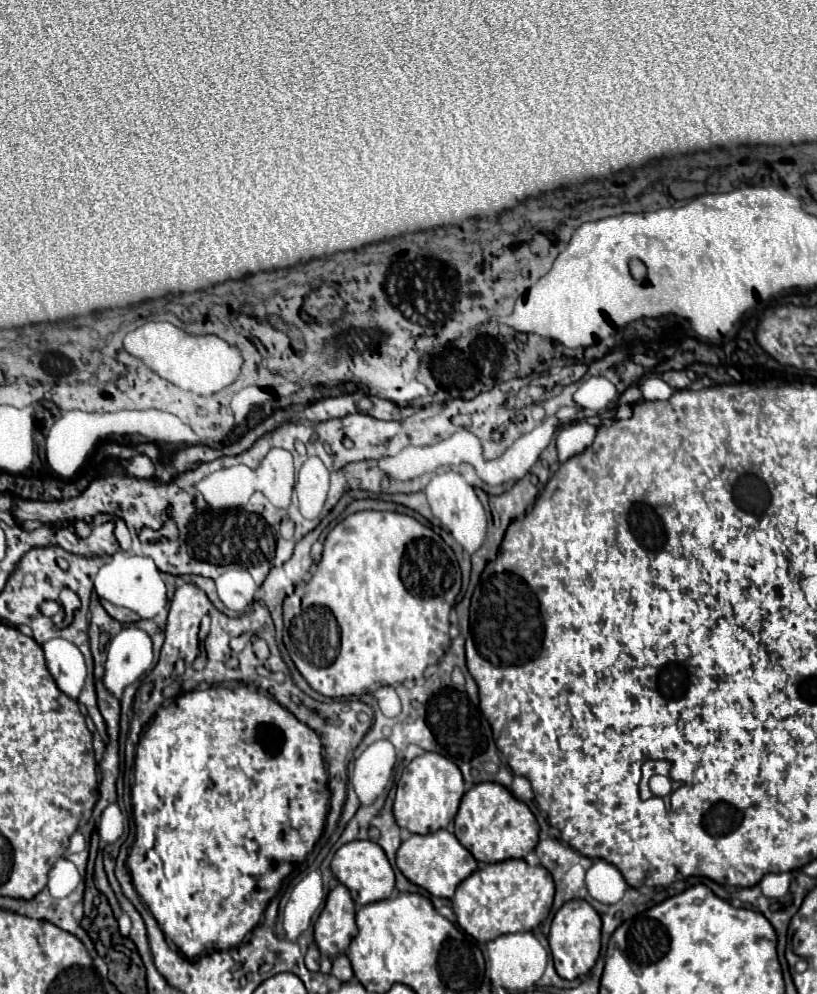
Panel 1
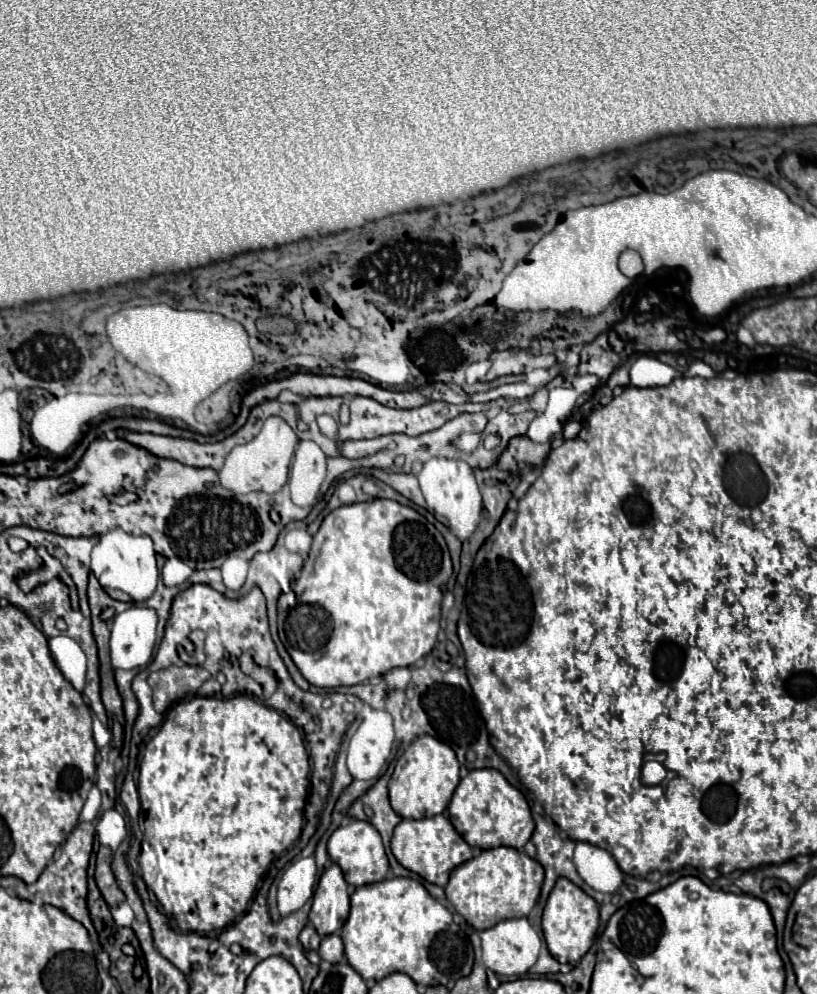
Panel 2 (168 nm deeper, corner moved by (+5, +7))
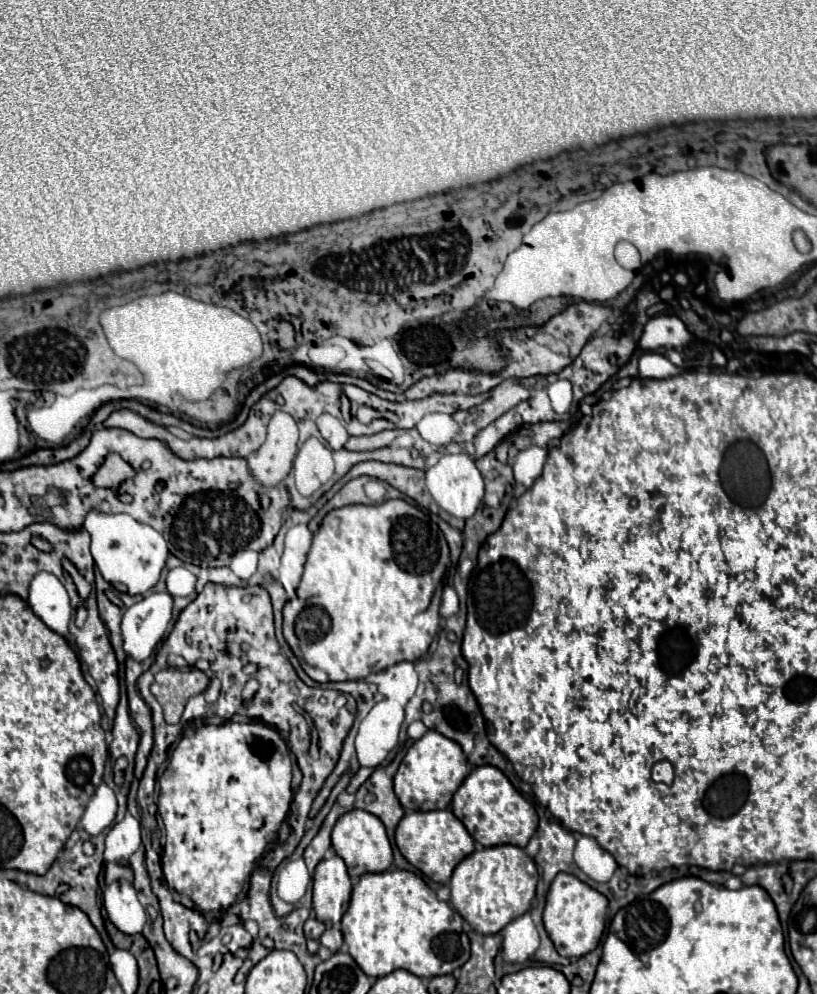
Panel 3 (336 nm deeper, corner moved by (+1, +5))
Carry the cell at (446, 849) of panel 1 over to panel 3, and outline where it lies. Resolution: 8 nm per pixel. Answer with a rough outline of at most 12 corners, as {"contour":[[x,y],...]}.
{"contour":[[450,809],[408,811],[394,837],[426,877],[448,883],[474,851]]}

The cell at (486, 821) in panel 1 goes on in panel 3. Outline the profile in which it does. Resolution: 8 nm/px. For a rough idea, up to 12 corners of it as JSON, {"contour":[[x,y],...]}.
{"contour":[[492,765],[472,769],[452,813],[484,847],[524,847],[536,809]]}

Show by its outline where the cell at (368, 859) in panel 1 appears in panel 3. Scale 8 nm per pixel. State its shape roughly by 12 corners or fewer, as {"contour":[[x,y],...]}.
{"contour":[[352,809],[334,825],[332,847],[354,881],[392,867],[386,827]]}

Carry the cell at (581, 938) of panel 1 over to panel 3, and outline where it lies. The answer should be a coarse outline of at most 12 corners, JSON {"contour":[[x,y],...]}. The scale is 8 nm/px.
{"contour":[[570,873],[548,889],[544,927],[562,957],[596,949],[608,899]]}

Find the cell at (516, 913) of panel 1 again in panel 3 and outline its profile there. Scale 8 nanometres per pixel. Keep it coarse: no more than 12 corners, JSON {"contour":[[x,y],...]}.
{"contour":[[516,845],[452,873],[450,903],[482,935],[530,909],[538,869]]}

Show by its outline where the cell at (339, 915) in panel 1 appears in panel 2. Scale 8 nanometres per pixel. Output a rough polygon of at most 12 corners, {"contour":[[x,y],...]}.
{"contour":[[338,865],[314,891],[310,923],[320,937],[342,929],[350,895]]}

